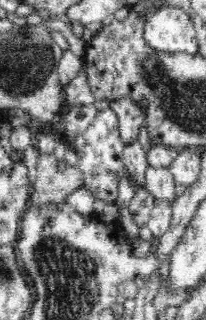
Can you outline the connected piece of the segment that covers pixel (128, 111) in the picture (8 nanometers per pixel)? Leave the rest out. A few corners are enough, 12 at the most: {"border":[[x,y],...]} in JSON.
{"border":[[128,97],[109,107],[117,113],[124,146],[140,142],[144,112]]}

